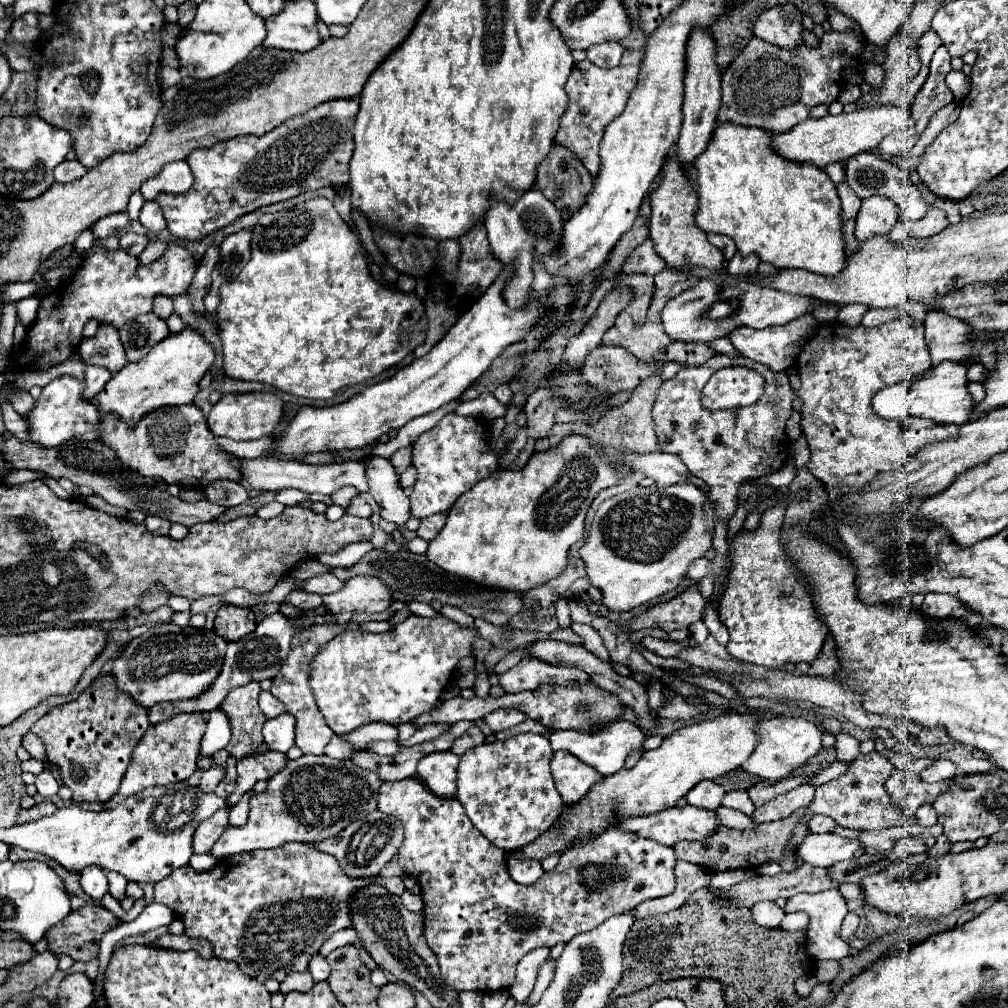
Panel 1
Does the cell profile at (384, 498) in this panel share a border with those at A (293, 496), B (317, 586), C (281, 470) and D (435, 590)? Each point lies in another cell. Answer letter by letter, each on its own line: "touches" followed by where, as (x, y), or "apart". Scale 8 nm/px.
A: apart
B: apart
C: touches (365, 476)
D: apart

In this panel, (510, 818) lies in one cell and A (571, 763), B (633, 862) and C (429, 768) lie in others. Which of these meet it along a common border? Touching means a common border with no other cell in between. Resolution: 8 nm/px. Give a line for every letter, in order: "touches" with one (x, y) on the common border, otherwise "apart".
A: touches (554, 782)
B: touches (477, 827)
C: touches (456, 776)

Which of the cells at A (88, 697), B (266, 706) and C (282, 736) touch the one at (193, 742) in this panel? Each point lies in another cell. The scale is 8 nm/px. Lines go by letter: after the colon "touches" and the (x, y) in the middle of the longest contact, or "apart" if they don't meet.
A: touches (128, 765)
B: apart
C: apart

